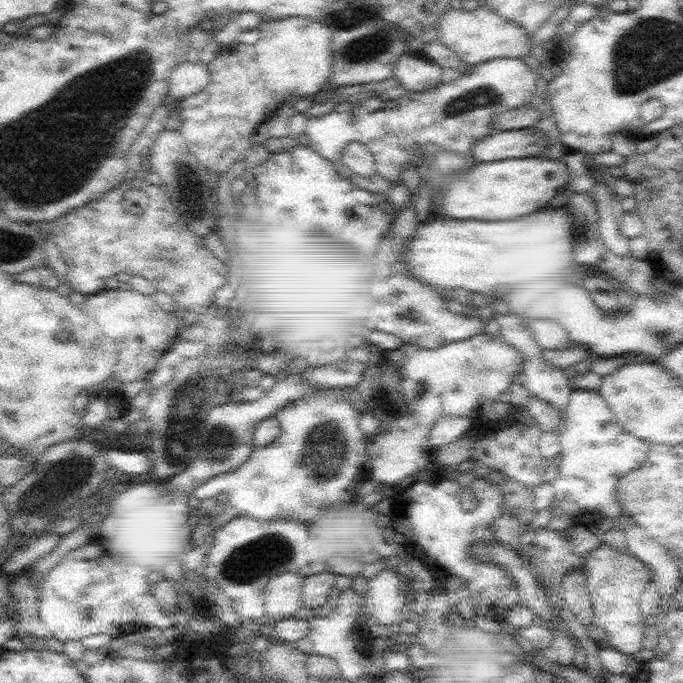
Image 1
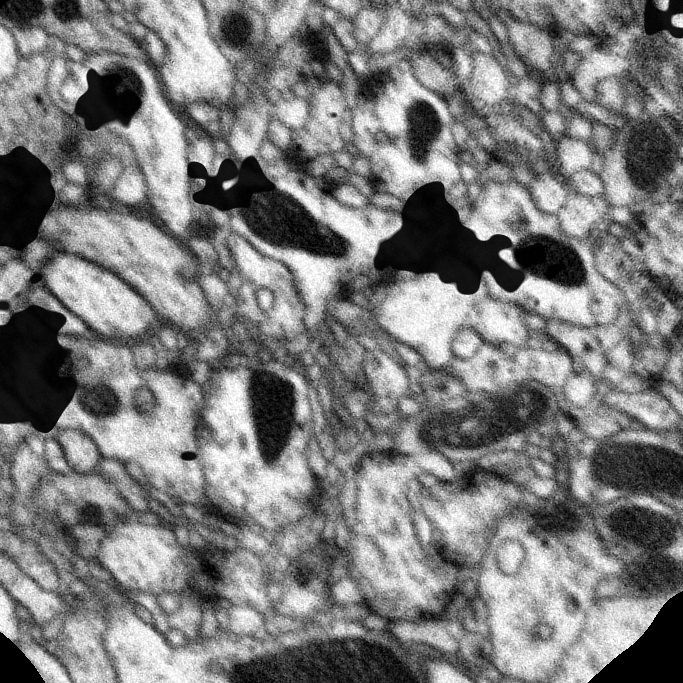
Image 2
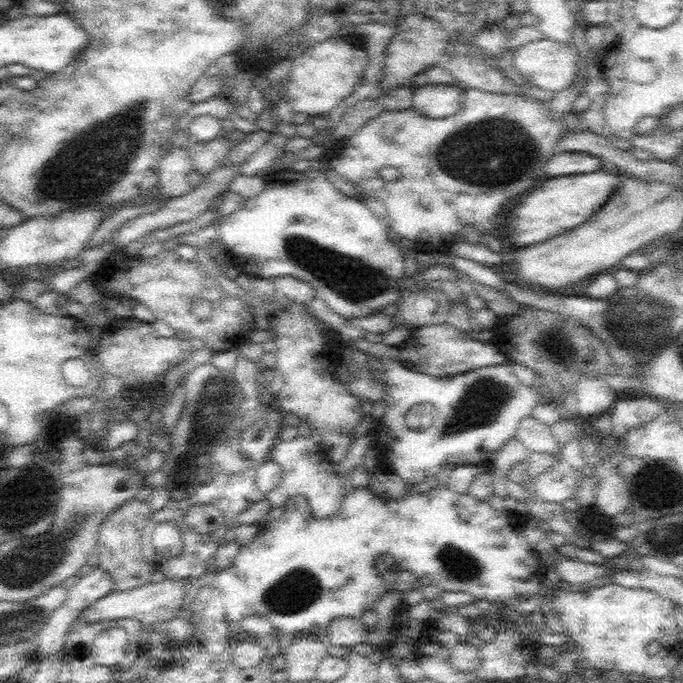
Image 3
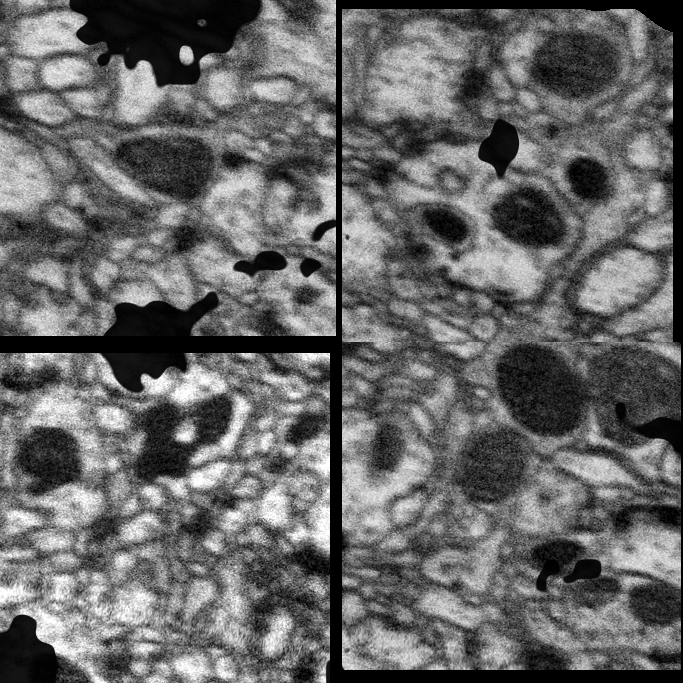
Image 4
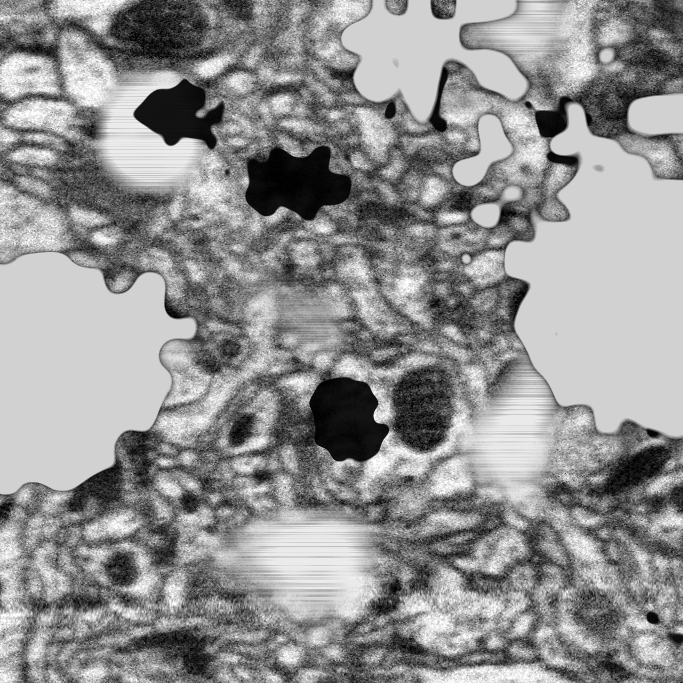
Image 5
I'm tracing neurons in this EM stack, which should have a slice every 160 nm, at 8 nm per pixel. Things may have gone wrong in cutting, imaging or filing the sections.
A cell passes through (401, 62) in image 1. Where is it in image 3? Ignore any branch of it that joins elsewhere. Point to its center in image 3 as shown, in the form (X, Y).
(440, 101)

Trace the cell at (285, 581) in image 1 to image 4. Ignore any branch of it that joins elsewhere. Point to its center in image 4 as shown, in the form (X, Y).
(194, 670)

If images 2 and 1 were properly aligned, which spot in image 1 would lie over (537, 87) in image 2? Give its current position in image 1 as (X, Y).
(412, 655)

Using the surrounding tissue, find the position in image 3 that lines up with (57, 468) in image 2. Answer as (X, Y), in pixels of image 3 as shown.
(426, 76)

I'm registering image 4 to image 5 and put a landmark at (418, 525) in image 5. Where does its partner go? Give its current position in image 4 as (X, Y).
(359, 559)

